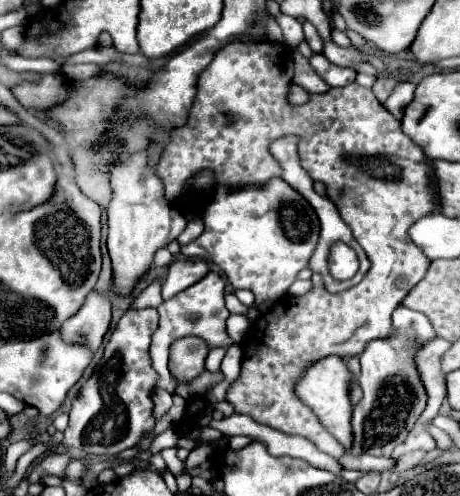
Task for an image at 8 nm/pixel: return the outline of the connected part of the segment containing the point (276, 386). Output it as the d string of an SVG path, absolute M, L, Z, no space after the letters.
M233 42L225 46L207 70L199 76L197 96L191 108L189 122L183 128L171 132L171 142L165 146L163 156L157 164L157 174L165 184L167 200L179 210L187 210L191 206L203 210L207 204L207 196L183 192L185 180L197 174L203 168L211 168L215 172L215 180L239 188L251 184L265 184L273 176L281 176L281 168L269 154L269 144L279 136L295 134L299 138L299 156L303 168L309 172L313 180L319 180L327 186L327 196L337 204L341 218L353 230L355 240L367 252L371 260L371 268L367 276L353 288L341 294L329 294L323 288L321 276L313 274L313 288L303 296L283 296L273 308L255 320L241 340L243 364L241 376L227 392L227 400L235 406L237 414L247 414L259 424L271 426L285 434L297 434L311 440L321 452L331 454L333 458L341 458L345 448L327 432L317 416L295 396L295 384L301 380L303 372L317 360L337 354L341 358L351 358L361 354L367 342L377 338L391 336L391 314L403 302L403 298L411 292L411 288L421 282L427 274L431 260L413 244L409 238L409 228L415 220L433 214L439 206L439 196L433 188L433 166L431 160L423 154L419 146L415 146L409 136L403 134L401 122L385 110L385 106L375 98L371 88L363 88L357 82L331 88L325 94L311 94L309 102L303 106L289 106L287 92L291 86L291 54L281 44L273 42L257 42L243 44Z

